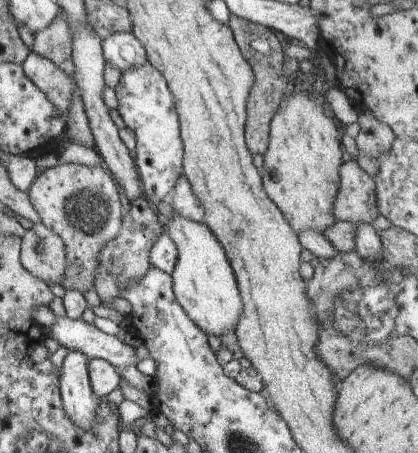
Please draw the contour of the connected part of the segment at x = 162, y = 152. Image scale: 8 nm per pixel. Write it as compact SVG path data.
M149 61L122 71L114 90L117 110L136 137L135 163L143 193L157 205L160 200L169 199L183 170L184 147L172 93L162 73Z

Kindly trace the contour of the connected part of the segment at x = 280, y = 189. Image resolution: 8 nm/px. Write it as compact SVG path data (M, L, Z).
M317 89L307 93L287 96L271 122L270 148L264 154L261 174L267 195L280 209L286 222L297 234L311 230L324 234L337 220L333 204L339 189L339 168L342 164L342 148L338 141L338 123L329 113Z

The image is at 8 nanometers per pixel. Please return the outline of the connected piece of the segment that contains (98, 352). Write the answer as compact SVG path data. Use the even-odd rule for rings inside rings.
M67 316L57 318L48 336L58 340L68 351L83 352L90 359L104 359L118 370L137 366L140 362L135 348L98 329L96 325L72 320Z

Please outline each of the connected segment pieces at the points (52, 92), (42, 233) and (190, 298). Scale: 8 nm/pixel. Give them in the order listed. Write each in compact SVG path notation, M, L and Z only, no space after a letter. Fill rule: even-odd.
M30 51L23 62L26 76L48 97L68 120L73 99L74 79L45 56Z
M36 223L21 238L20 260L24 268L36 278L43 280L48 286L60 285L64 282L66 269L69 265L66 245L59 234L46 228L45 224Z
M174 210L173 217L163 220L163 224L178 251L175 267L170 274L175 300L207 336L220 336L226 330L234 329L243 304L233 268L220 241L206 223L184 218Z

